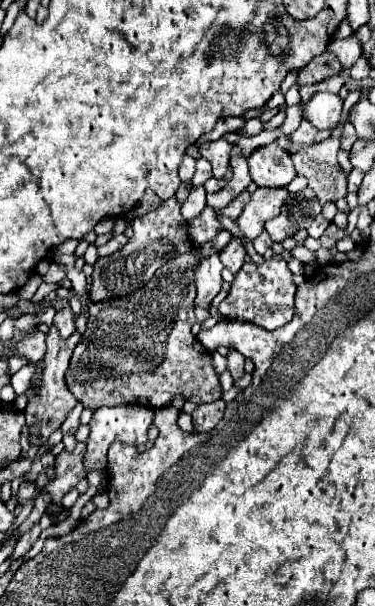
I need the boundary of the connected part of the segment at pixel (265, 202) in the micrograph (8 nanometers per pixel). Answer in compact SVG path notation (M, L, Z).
M256 189L252 201L244 207L236 219L246 239L256 239L264 231L264 223L280 213L280 207L288 199L288 189Z

